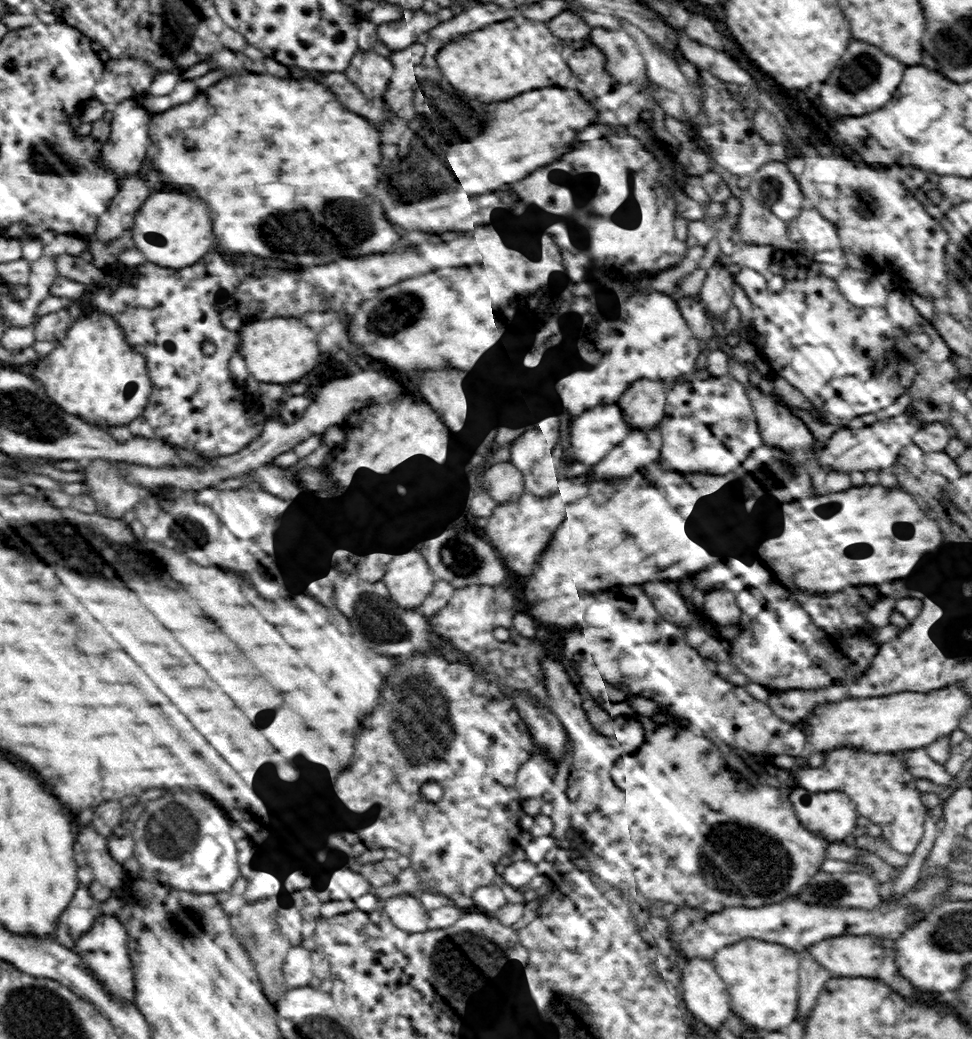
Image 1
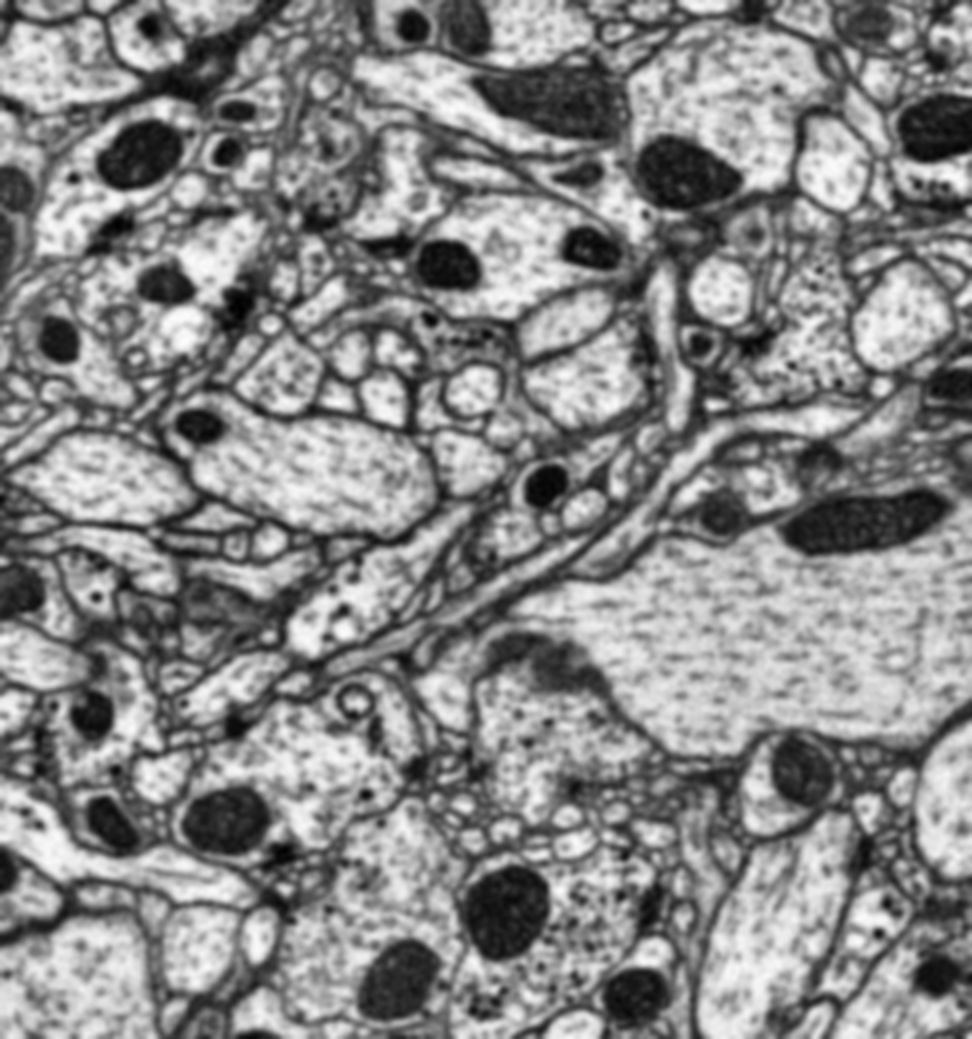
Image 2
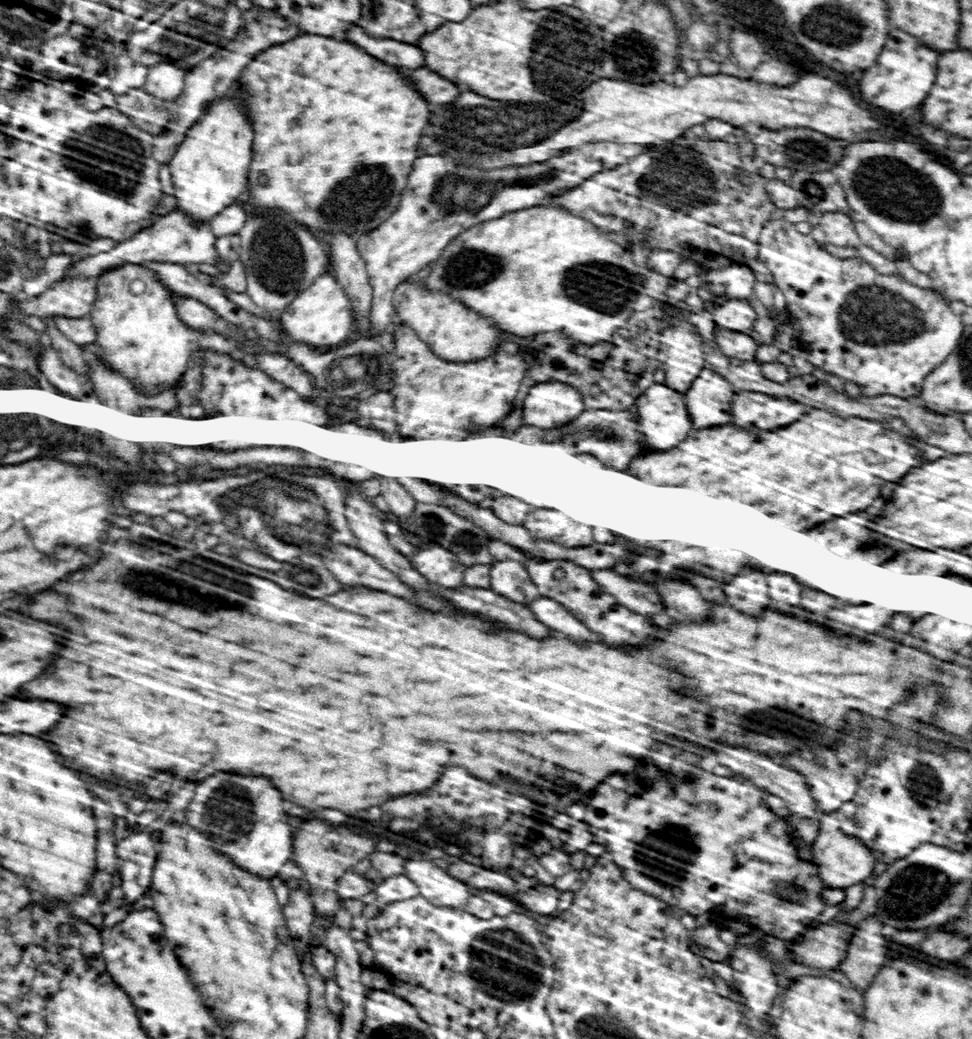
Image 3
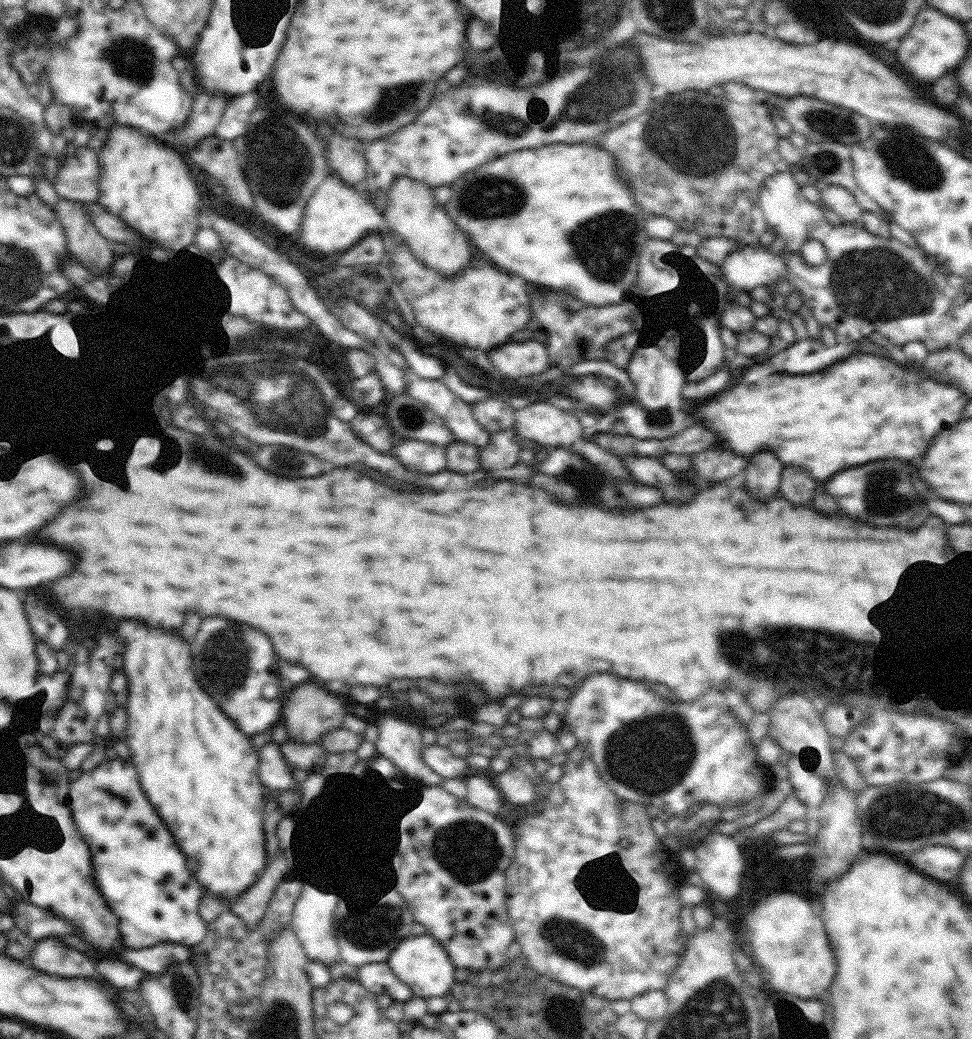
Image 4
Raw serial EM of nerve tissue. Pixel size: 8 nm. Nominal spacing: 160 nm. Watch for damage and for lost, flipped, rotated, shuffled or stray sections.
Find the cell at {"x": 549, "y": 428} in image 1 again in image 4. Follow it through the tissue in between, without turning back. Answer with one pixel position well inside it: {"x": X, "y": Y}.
{"x": 519, "y": 359}

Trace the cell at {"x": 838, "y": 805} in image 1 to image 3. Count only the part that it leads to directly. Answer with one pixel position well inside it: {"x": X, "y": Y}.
{"x": 842, "y": 859}

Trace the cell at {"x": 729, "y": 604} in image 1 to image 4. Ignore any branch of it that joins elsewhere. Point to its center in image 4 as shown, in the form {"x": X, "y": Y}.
{"x": 764, "y": 472}

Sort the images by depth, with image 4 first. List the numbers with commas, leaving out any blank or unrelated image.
4, 3, 2, 1

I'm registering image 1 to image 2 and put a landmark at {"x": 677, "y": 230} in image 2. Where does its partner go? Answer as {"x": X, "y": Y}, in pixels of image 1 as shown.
{"x": 335, "y": 278}

